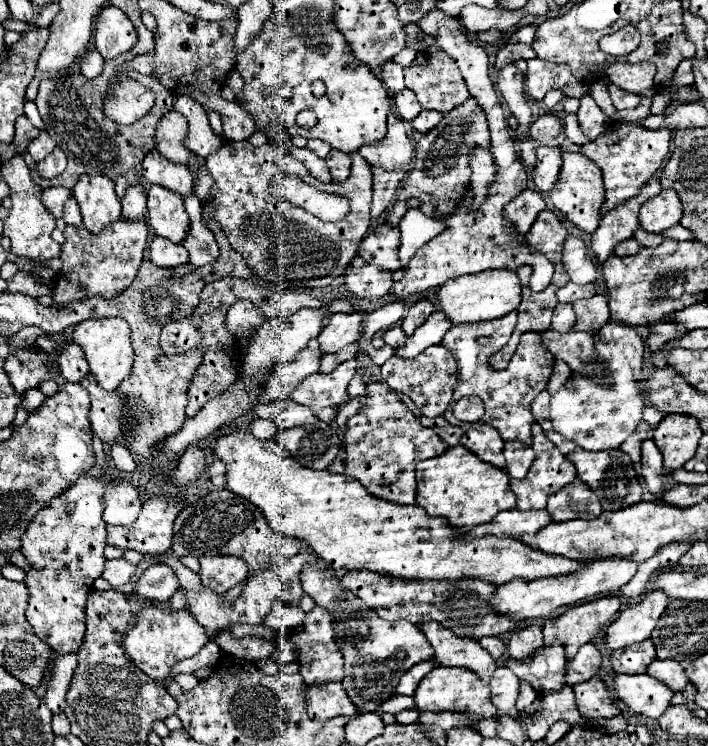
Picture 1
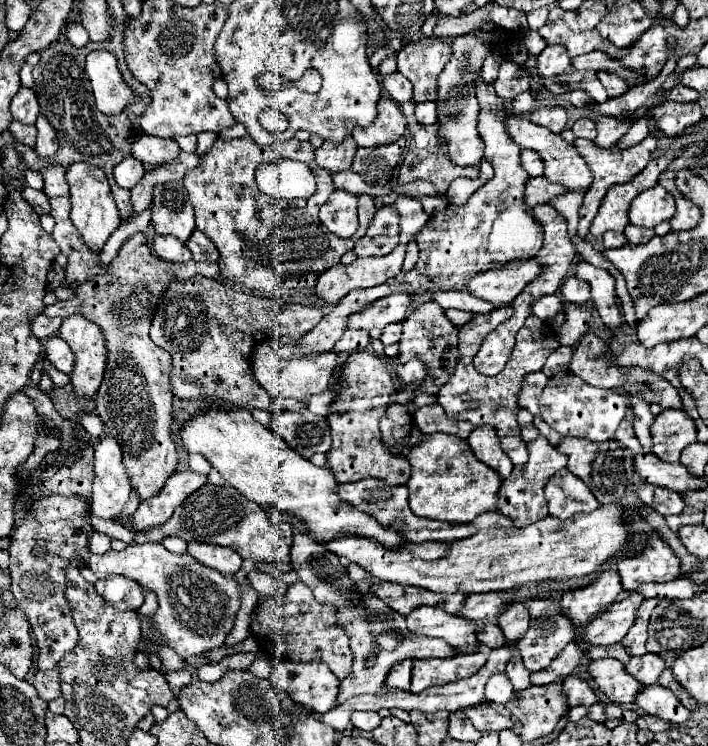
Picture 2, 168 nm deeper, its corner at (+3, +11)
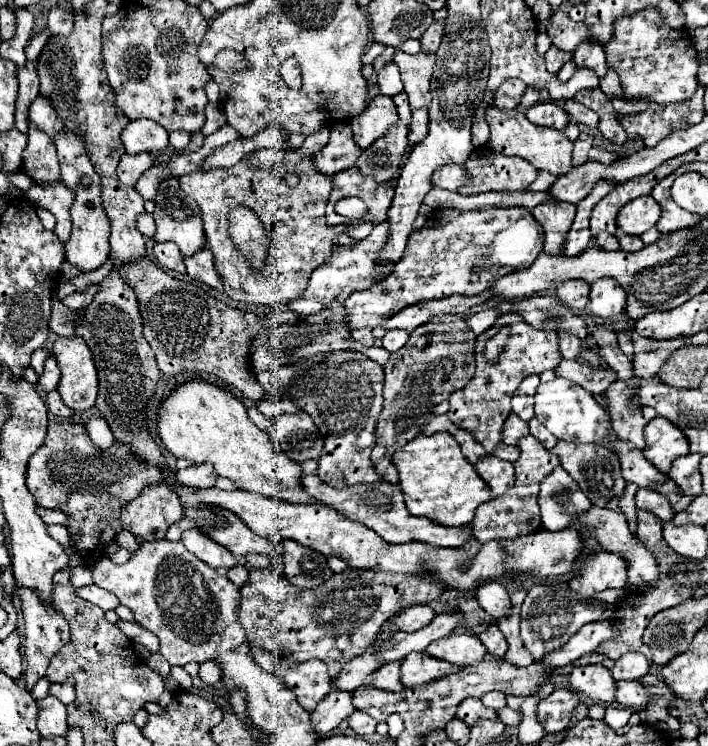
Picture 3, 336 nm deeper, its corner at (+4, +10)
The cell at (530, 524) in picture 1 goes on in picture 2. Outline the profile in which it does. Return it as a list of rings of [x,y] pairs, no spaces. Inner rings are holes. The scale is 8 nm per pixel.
[[[365,477],[361,481],[355,483],[343,483],[337,487],[339,499],[353,505],[355,509],[361,509],[363,513],[375,517],[379,521],[379,525],[383,527],[393,527],[397,533],[401,533],[401,537],[405,541],[411,543],[423,543],[423,541],[459,541],[465,537],[471,537],[473,533],[487,529],[487,527],[511,527],[513,523],[509,521],[509,517],[501,517],[501,513],[497,511],[487,511],[481,513],[481,517],[475,517],[469,525],[457,525],[457,523],[445,523],[445,521],[433,521],[433,519],[425,519],[425,517],[417,517],[411,513],[409,505],[407,505],[407,487],[405,485],[389,485],[387,481],[375,479],[375,477]]]

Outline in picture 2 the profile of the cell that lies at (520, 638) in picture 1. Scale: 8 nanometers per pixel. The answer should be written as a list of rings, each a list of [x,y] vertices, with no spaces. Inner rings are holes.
[[[511,603],[505,613],[497,617],[499,629],[505,633],[509,643],[517,643],[521,635],[525,635],[529,627],[529,613],[523,603]]]

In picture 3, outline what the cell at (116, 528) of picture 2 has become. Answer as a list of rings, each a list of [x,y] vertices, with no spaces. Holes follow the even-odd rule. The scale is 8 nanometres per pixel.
[[[38,506],[40,510],[40,518],[42,520],[46,520],[48,524],[68,524],[68,514],[66,512],[62,512],[62,510],[50,510],[50,508],[42,508],[42,506]]]

